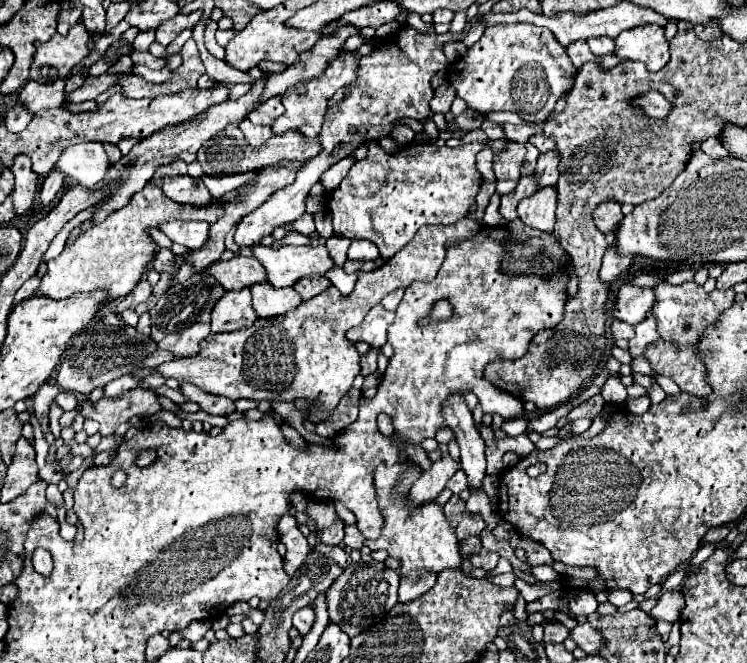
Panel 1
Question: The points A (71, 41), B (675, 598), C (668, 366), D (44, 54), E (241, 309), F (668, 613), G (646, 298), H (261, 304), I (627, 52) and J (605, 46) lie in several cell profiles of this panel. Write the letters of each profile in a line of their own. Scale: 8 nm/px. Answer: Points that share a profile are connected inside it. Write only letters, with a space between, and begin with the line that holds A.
A D
B F
C
E
G
H
I
J

